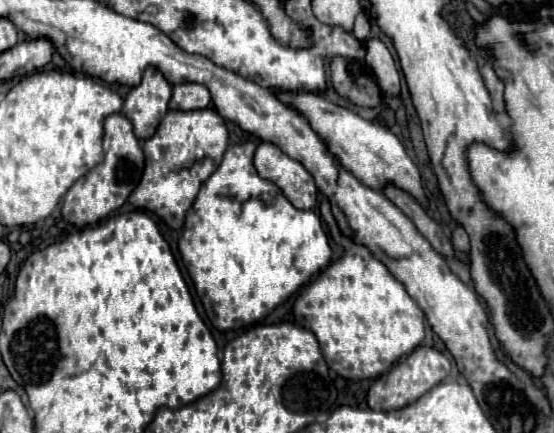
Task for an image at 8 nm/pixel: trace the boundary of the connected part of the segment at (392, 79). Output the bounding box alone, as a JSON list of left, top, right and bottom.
[365,38,401,96]

